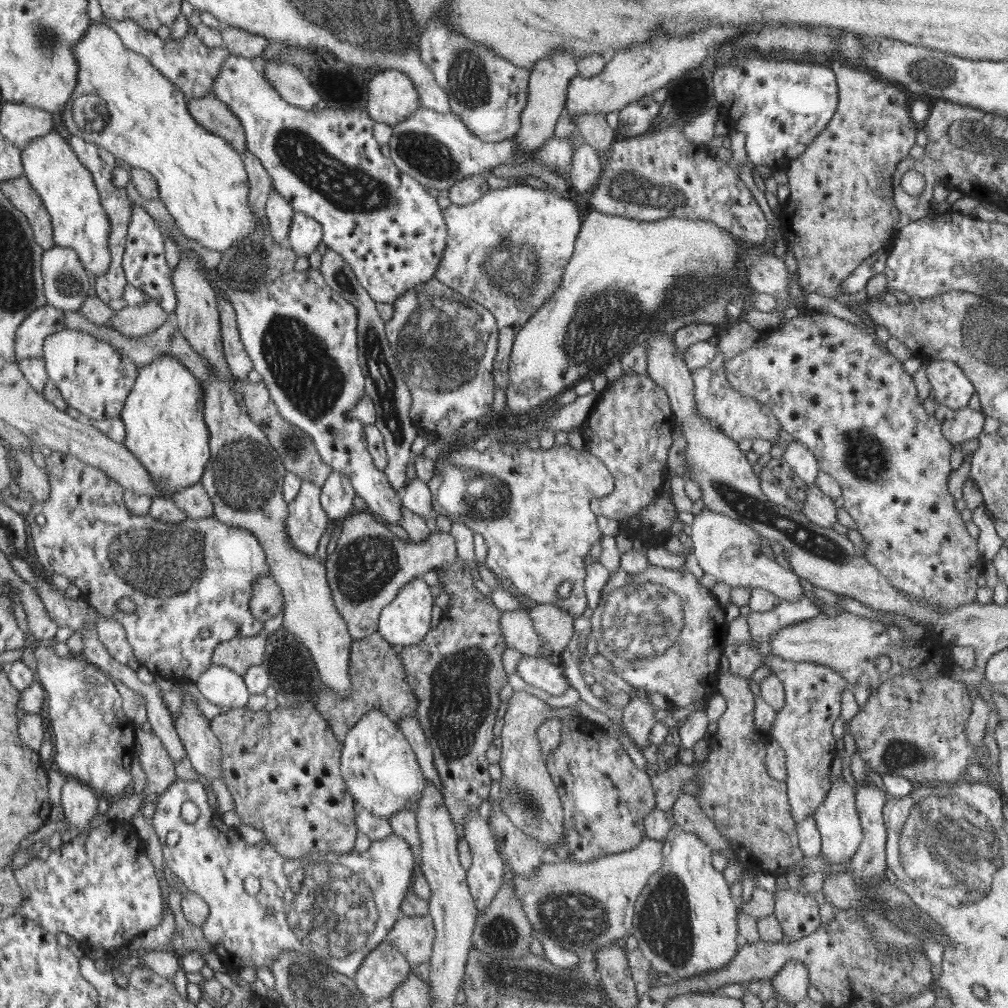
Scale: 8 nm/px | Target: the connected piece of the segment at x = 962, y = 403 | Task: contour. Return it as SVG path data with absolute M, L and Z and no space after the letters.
M951 360L931 361L927 378L939 405L964 409L975 393L975 386L964 371Z

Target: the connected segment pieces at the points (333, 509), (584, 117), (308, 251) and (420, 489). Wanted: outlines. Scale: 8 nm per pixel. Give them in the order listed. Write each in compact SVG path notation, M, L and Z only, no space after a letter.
M333 470L322 486L322 509L328 514L330 520L338 522L344 520L353 511L352 498L356 496L356 491L352 488L351 480Z
M587 112L579 115L575 124L582 142L593 145L601 156L604 156L617 140L616 131L608 125L605 114Z
M294 212L292 226L289 230L290 246L298 257L310 257L318 244L324 239L324 228L312 216Z
M416 477L403 488L400 496L402 504L424 520L436 518L433 499L429 486Z

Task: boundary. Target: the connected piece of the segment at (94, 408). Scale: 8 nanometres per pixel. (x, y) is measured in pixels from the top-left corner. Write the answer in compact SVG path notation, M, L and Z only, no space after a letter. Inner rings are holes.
M68 328L45 340L42 357L49 380L55 384L70 407L81 412L84 420L118 417L134 387L140 367L110 343L100 341L86 332Z

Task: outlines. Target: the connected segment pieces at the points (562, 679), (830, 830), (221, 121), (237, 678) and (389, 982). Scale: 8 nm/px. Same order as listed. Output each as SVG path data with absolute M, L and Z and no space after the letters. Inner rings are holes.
M524 655L518 663L517 674L528 684L554 696L562 696L571 686L562 668L544 656Z
M844 777L831 780L830 791L818 806L813 818L821 834L821 854L831 864L849 864L863 839L863 830L856 809L857 789L850 787Z
M206 95L201 99L188 100L188 107L198 124L204 125L218 136L225 137L238 153L242 154L247 150L244 126L225 101Z
M211 665L195 682L202 696L220 708L246 707L249 692L243 677L224 665Z
M386 938L369 952L353 979L367 999L388 999L410 976L411 968L408 958Z

